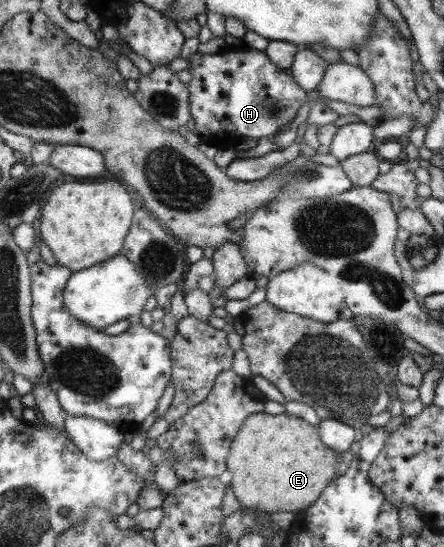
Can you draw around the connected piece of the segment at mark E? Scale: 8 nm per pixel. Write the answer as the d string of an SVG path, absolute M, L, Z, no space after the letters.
M264 412L249 415L242 423L233 443L230 444L229 457L225 461L225 467L232 474L229 482L231 490L240 505L268 514L273 512L297 514L302 508L308 508L320 496L324 486L332 482L332 478L335 477L334 464L336 464L336 454L322 444L318 428L285 412L277 415Z

